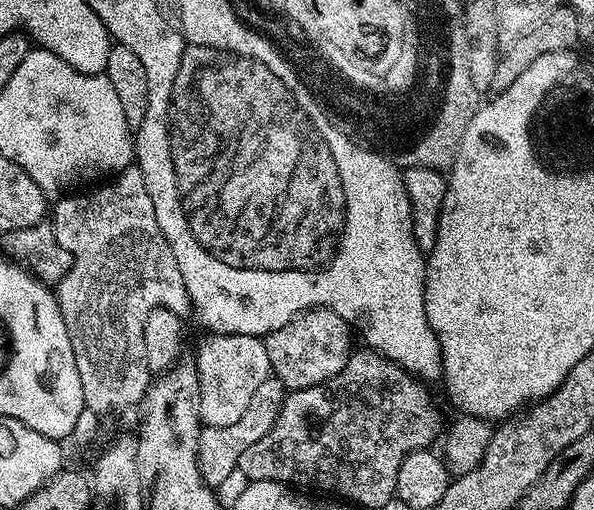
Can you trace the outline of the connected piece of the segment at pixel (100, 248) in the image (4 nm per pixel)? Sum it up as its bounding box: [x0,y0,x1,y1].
[53,165,193,416]

